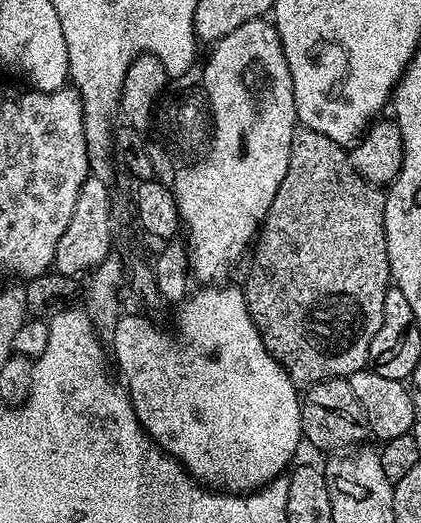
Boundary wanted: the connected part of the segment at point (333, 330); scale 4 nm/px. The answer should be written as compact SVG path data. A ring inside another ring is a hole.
M304 128L293 131L291 156L287 160L287 176L283 176L283 184L279 184L279 192L275 192L275 200L271 200L271 208L265 219L261 221L259 233L255 238L257 251L253 254L253 290L257 293L255 310L263 323L263 334L269 349L278 359L283 360L289 377L302 387L308 388L313 383L325 382L328 378L348 378L355 371L366 369L371 340L375 340L375 332L379 332L379 324L383 324L383 300L387 300L387 292L391 289L391 271L385 235L385 195L386 191L382 187L368 183L355 170L346 147L335 141L326 131ZM359 228L363 228L363 236L357 234ZM313 232L315 232L313 240L307 240L305 234L313 234Z

